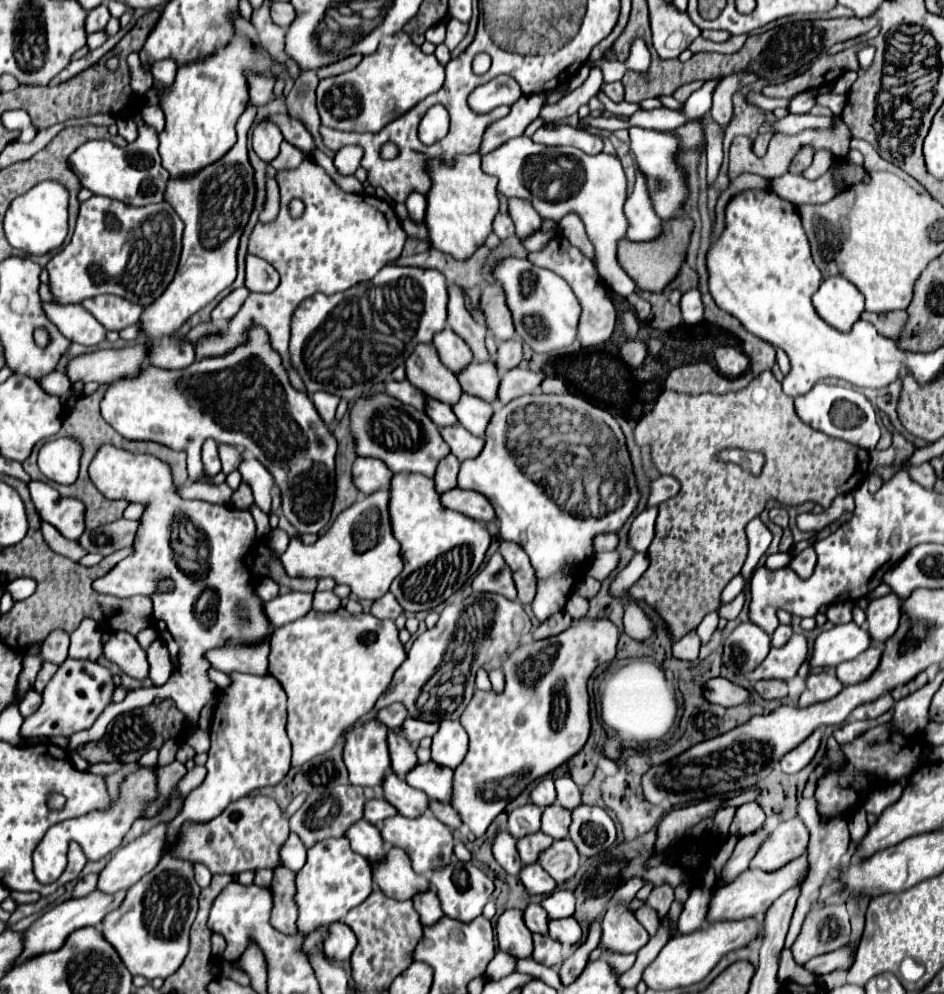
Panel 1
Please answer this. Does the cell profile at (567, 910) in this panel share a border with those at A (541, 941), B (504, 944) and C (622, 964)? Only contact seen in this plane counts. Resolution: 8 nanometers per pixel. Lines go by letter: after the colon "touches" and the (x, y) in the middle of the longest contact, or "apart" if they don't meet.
A: apart
B: apart
C: apart

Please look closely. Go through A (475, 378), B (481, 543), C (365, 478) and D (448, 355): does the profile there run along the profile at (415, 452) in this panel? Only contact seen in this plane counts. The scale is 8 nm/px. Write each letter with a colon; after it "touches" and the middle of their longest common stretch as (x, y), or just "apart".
A: apart
B: touches (415, 472)
C: touches (380, 460)
D: apart

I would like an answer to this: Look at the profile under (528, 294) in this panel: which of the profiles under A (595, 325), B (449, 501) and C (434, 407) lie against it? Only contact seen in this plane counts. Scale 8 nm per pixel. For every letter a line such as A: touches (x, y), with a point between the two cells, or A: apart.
A: touches (568, 286)
B: apart
C: apart

